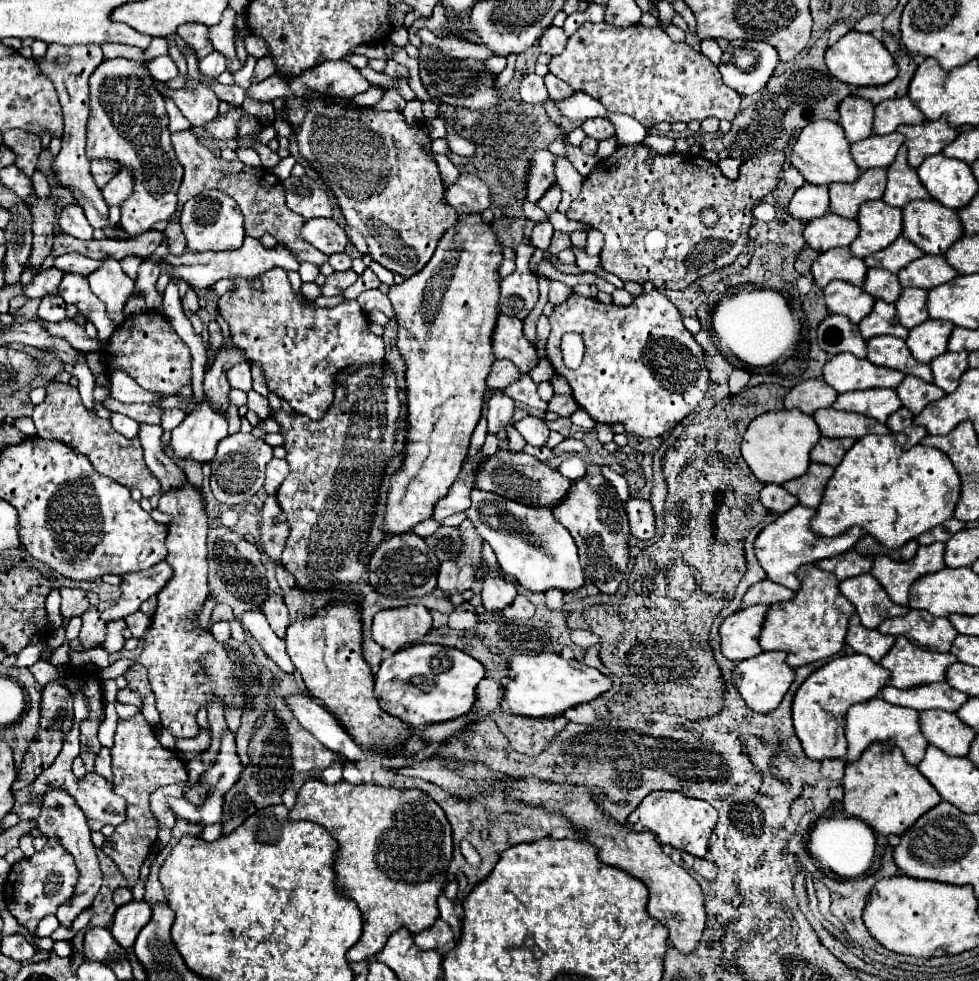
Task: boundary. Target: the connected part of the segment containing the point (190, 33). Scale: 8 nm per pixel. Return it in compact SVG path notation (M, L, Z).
M187 22L183 26L179 26L177 34L185 40L185 44L195 46L195 52L199 54L199 58L205 58L209 52L213 52L213 44L209 40L209 28L199 24L199 22Z

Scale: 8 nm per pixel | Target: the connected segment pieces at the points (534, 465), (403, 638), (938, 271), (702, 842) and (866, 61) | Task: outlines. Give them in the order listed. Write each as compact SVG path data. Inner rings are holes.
M499 450L493 458L481 462L479 472L477 472L479 490L495 492L503 498L527 504L527 506L537 506L537 508L555 508L571 488L571 480L561 476L557 470L549 468L547 464L539 462L537 458L525 454L525 452L509 452L509 450Z
M403 606L383 610L373 620L373 638L379 646L397 652L431 630L431 612L421 606Z
M925 254L923 258L917 258L909 266L905 266L897 276L903 288L915 286L929 290L953 280L957 276L957 270L953 270L943 256Z
M653 792L651 796L645 796L637 810L629 814L629 824L641 824L643 830L653 832L661 844L669 844L681 852L703 858L717 824L717 810L709 802L693 800L679 792Z
M851 30L839 42L835 42L833 46L827 48L825 64L837 80L841 80L849 86L855 86L855 88L889 84L897 76L897 70L899 70L897 62L887 52L887 48L883 46L881 40L877 40L873 34L863 34L863 32L857 32L857 30Z

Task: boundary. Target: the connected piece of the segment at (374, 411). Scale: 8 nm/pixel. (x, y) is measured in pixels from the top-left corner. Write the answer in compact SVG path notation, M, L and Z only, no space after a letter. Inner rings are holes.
M353 366L351 370L343 370L343 374L339 374L335 400L321 420L313 422L301 414L275 416L283 428L283 448L287 450L285 460L289 464L289 476L277 490L277 502L287 514L287 522L291 526L291 534L283 550L283 566L305 590L315 592L331 586L337 588L339 584L357 584L361 580L367 566L367 562L359 562L361 548L373 522L375 500L385 466L393 458L393 434L399 418L399 408L395 374L391 370L377 370L377 366Z

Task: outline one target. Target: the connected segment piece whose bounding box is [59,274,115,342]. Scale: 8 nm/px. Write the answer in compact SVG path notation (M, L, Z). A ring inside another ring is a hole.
M65 274L59 292L67 304L75 304L79 312L85 312L85 316L97 326L97 332L101 334L99 340L109 340L109 336L115 330L113 320L107 316L105 304L91 292L89 282L85 276L77 274Z

